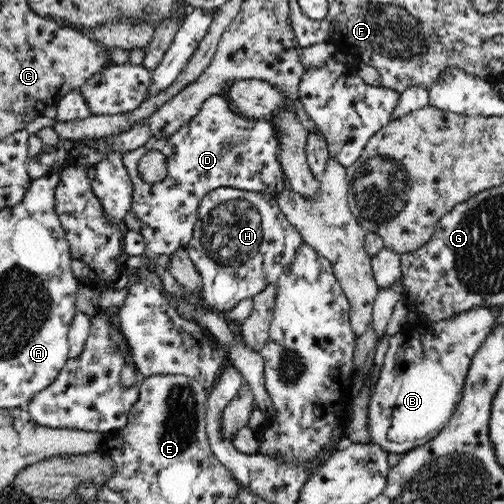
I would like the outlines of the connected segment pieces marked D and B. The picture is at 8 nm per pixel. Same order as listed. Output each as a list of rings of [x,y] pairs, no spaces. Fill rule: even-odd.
[[[222,94],[209,96],[186,126],[182,126],[172,138],[151,137],[145,146],[132,153],[123,154],[126,169],[133,184],[131,210],[140,217],[142,226],[140,232],[146,239],[148,259],[156,259],[157,254],[170,254],[175,250],[185,248],[193,235],[198,208],[202,198],[212,190],[223,186],[236,187],[257,193],[276,195],[288,188],[283,170],[278,162],[278,141],[269,119],[248,120],[232,112]],[[149,152],[162,152],[167,159],[167,175],[162,182],[148,183],[142,180],[138,173],[138,162]]]
[[[472,308],[446,320],[427,322],[426,326],[408,325],[402,330],[404,342],[396,348],[388,347],[370,398],[368,429],[372,443],[384,447],[389,453],[400,452],[404,455],[415,446],[431,441],[446,426],[462,398],[472,356],[492,333],[499,310]]]

